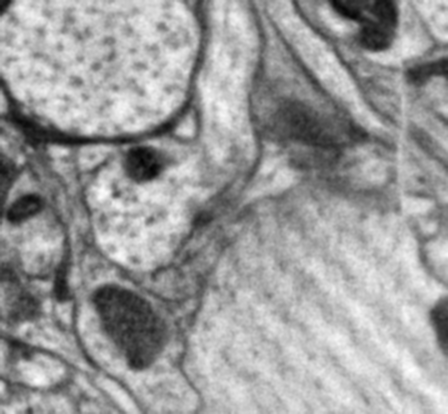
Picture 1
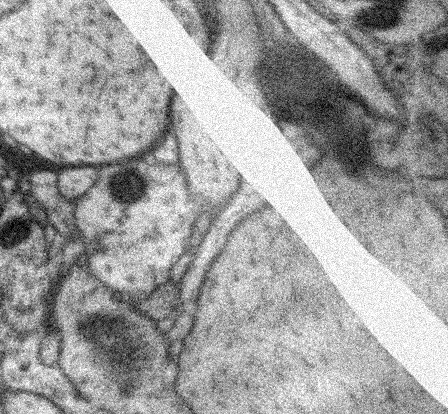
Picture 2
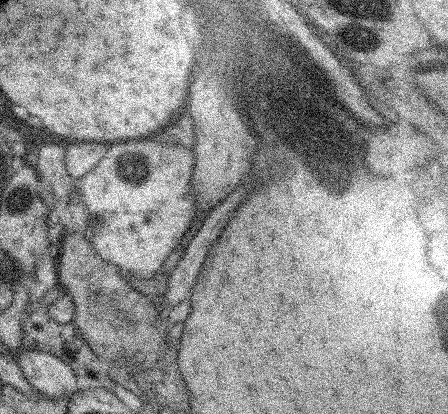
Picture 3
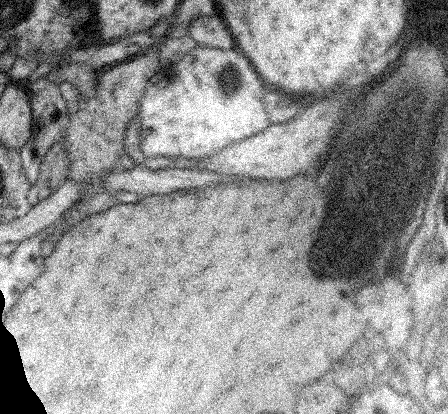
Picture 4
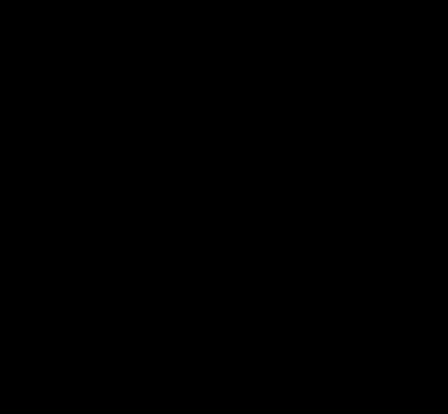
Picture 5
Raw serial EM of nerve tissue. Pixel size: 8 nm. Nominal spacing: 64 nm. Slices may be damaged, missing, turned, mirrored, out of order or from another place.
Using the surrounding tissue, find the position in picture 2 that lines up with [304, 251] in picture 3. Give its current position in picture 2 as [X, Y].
[299, 262]

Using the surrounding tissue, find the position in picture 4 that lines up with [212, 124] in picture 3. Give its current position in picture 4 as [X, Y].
[310, 132]

